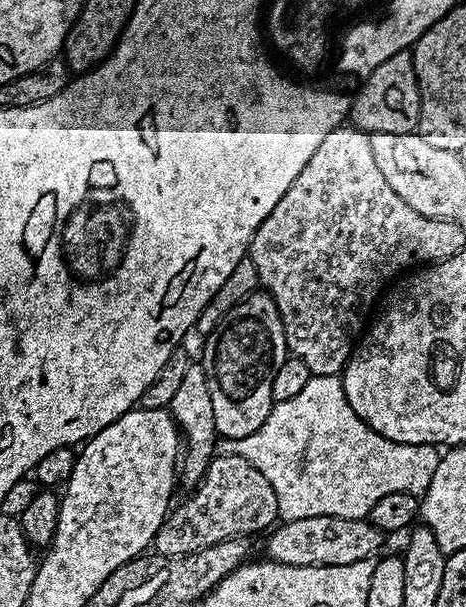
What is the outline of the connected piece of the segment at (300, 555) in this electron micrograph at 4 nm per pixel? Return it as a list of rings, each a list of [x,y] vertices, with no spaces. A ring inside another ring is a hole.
[[[332,515],[292,519],[271,528],[268,536],[266,549],[270,553],[267,554],[279,565],[292,567],[344,567],[348,563],[360,563],[373,558],[379,552],[378,528],[366,519],[344,519]]]

